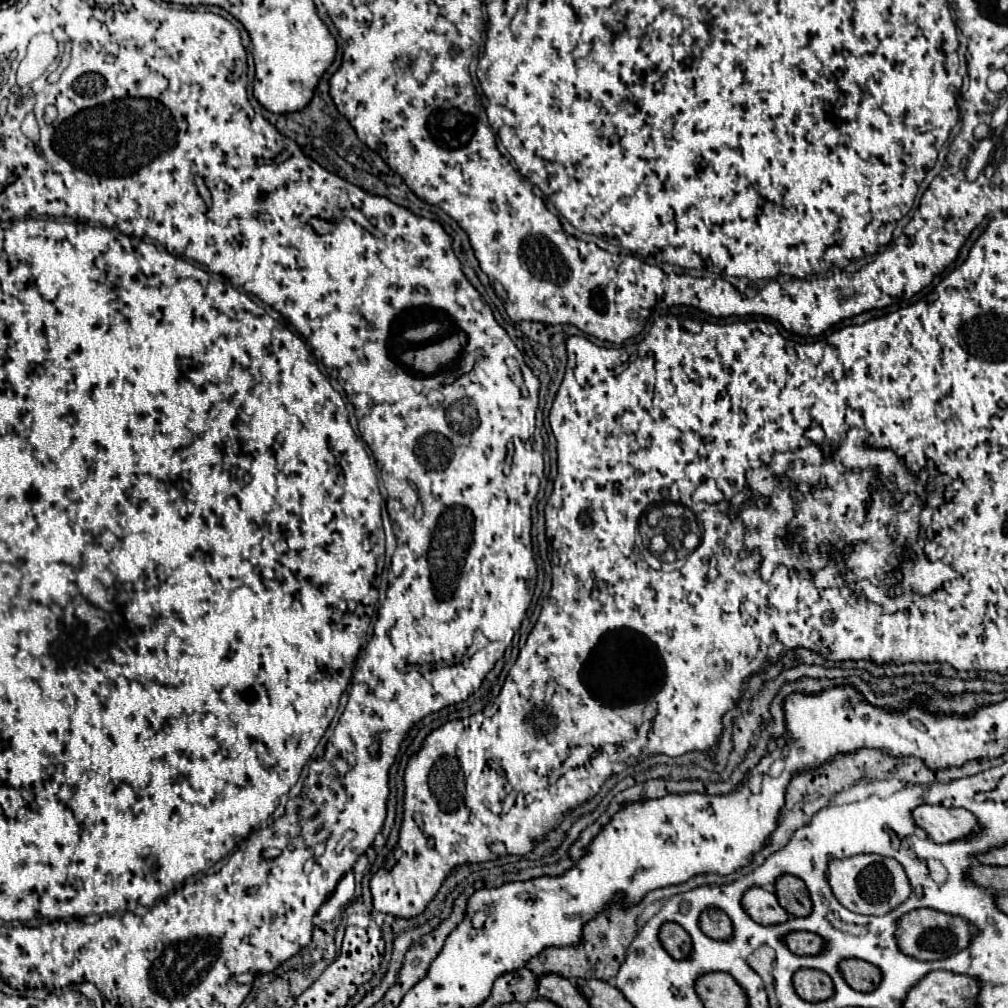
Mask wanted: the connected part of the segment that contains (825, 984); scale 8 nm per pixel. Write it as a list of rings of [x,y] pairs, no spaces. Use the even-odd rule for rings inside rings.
[[[799,969],[793,977],[795,991],[801,999],[817,1003],[833,997],[833,981],[827,973],[817,969]]]

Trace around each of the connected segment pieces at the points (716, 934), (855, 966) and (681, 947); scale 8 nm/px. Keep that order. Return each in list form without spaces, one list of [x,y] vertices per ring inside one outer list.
[[[707,909],[701,915],[701,929],[707,937],[717,939],[717,941],[725,941],[731,939],[733,935],[733,923],[731,919],[721,911],[721,909]]]
[[[847,959],[841,963],[841,971],[845,981],[855,989],[855,991],[863,991],[869,993],[873,989],[877,989],[877,983],[881,983],[881,971],[879,967],[861,961],[861,959]]]
[[[665,923],[659,933],[661,945],[673,959],[687,959],[691,951],[691,939],[687,931],[677,923]]]

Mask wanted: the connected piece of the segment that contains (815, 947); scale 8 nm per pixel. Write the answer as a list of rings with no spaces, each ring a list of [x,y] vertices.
[[[797,931],[787,937],[787,947],[797,955],[819,955],[825,949],[825,941],[817,933]]]

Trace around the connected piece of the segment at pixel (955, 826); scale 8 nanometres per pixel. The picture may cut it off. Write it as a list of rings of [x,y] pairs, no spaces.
[[[919,805],[913,811],[917,827],[925,829],[935,843],[951,843],[981,831],[977,817],[967,809],[947,809],[941,805]]]

